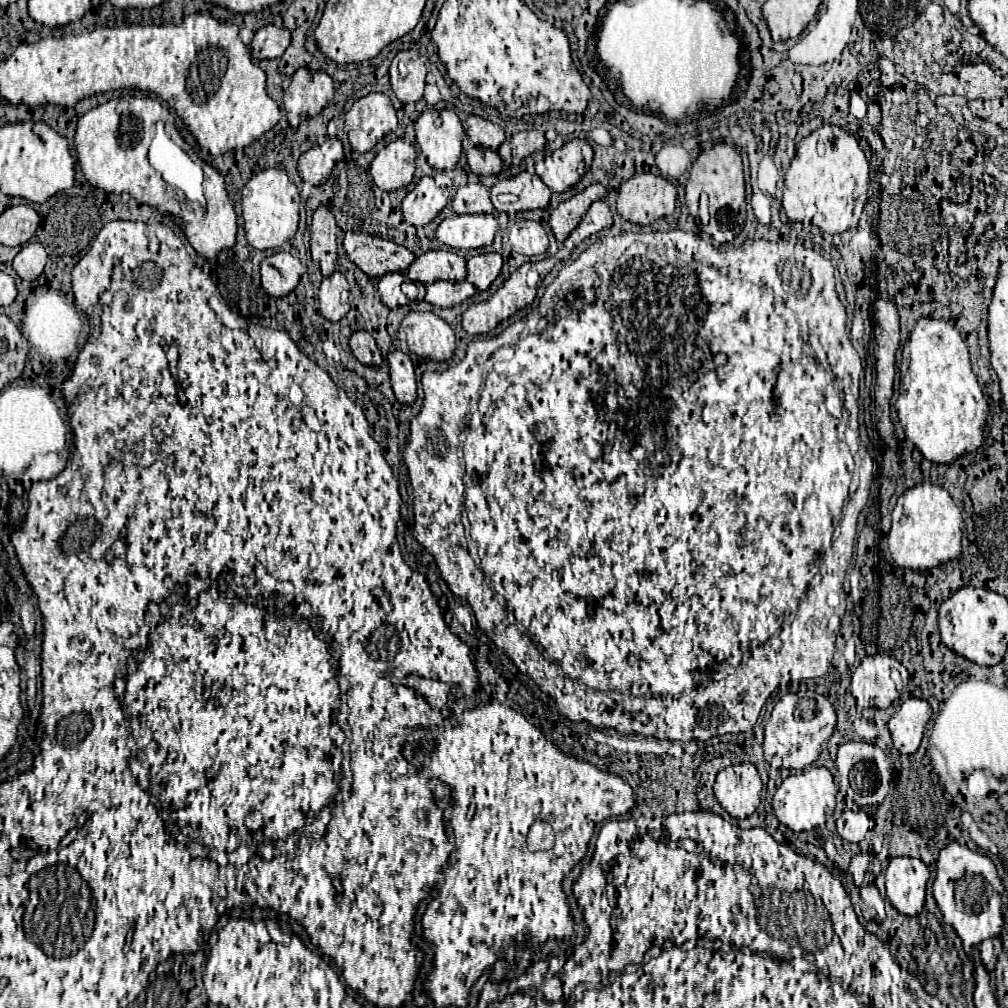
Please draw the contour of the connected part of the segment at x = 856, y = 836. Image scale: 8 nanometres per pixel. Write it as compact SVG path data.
M844 811L838 819L836 819L836 827L838 827L838 835L844 841L850 843L858 843L866 837L868 829L872 827L872 819L864 813L864 811Z

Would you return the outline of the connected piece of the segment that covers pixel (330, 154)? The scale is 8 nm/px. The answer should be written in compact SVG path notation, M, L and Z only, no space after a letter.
M326 139L324 143L302 153L298 159L298 175L302 181L318 187L326 183L334 165L344 159L340 139Z

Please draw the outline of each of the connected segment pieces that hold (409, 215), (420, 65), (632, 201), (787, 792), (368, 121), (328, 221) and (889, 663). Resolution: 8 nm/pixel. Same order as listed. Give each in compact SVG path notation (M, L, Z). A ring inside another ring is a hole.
M422 177L420 183L404 197L402 213L410 225L422 227L436 219L446 207L446 203L448 197L444 189L438 187L432 177Z
M416 49L410 51L400 51L390 65L390 85L394 95L400 99L400 103L416 103L424 95L424 77L426 77L426 67L424 61L420 59ZM404 61L408 67L408 77L402 79L398 75L398 63Z
M634 175L620 185L616 209L634 225L650 225L656 219L674 213L676 187L660 175Z
M812 767L810 771L804 771L800 775L790 775L782 781L782 785L776 789L772 807L780 823L790 827L792 831L812 831L814 827L824 825L826 820L834 813L834 797L838 793L838 787L834 785L832 773L826 767Z
M370 93L358 99L346 113L346 135L352 149L358 153L370 151L396 127L396 109L384 93Z
M318 207L310 225L310 253L314 263L330 277L336 269L336 221L326 207Z
M885 653L864 657L851 677L850 692L858 707L888 709L892 701L898 699L898 691L890 677L892 666L899 670L904 681L909 681L906 668L896 659Z

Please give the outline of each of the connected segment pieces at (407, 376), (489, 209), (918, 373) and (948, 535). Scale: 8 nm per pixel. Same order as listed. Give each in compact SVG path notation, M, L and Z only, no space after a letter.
M392 351L388 355L390 363L390 375L392 375L392 389L396 395L396 401L402 405L412 405L416 401L416 375L414 375L414 365L408 355L402 351Z
M470 183L456 191L452 209L458 215L474 215L474 213L496 213L490 193L482 183Z
M920 319L910 335L910 341L906 343L904 351L910 355L910 383L908 389L900 391L900 397L896 401L896 411L900 425L906 433L906 439L914 443L914 447L932 463L950 465L956 459L960 459L966 453L974 453L982 441L984 441L984 427L988 417L988 403L984 399L984 393L978 385L978 379L970 367L968 347L962 341L960 333L948 323L948 321L936 321L936 319Z
M922 483L904 491L892 511L892 529L888 533L894 563L904 569L924 571L956 559L962 551L962 525L960 509L944 487Z

